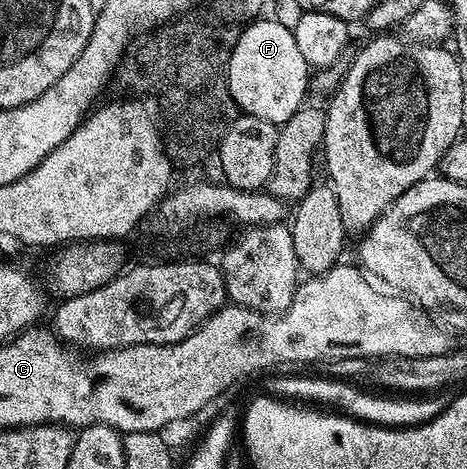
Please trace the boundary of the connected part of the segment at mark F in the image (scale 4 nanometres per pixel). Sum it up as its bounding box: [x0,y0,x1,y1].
[226,17,312,125]

